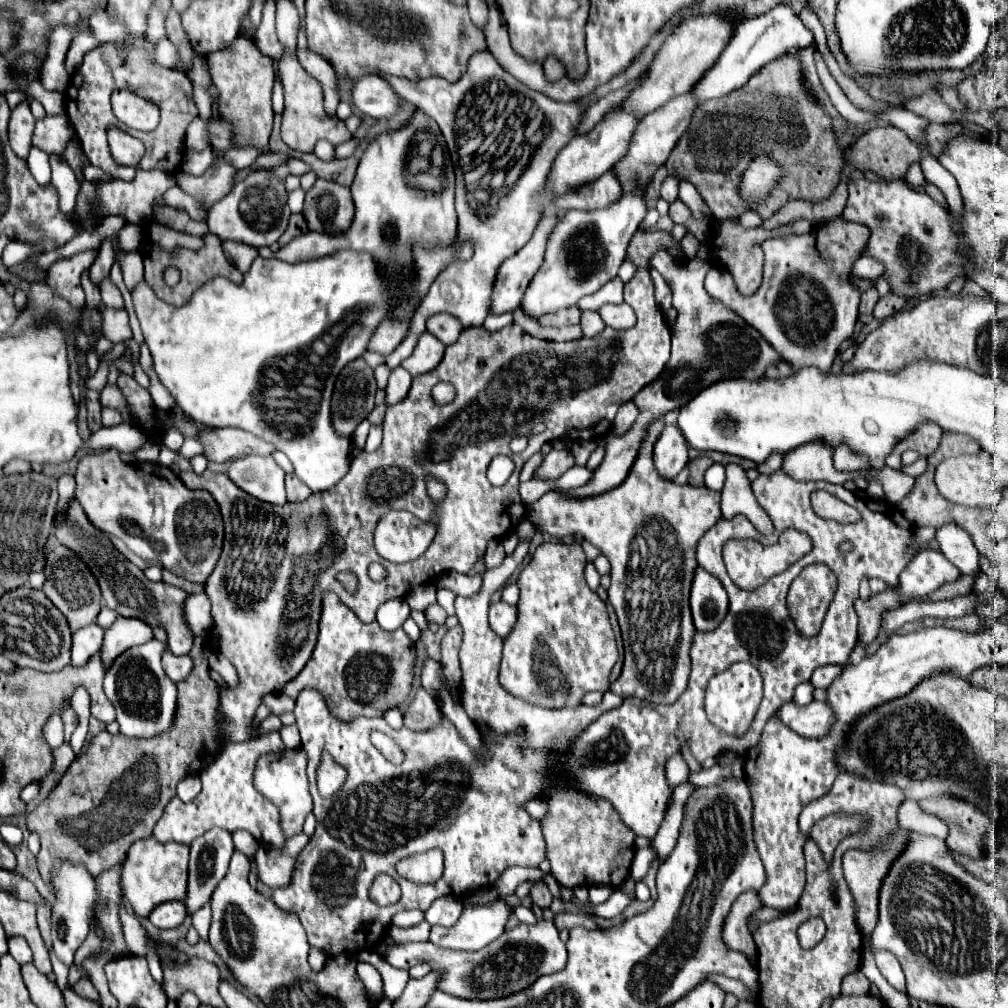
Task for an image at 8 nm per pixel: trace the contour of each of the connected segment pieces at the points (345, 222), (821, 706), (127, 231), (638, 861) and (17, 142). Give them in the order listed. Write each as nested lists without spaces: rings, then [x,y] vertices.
[[[318,180],[304,200],[304,216],[308,230],[324,232],[330,236],[344,234],[354,218],[354,202],[350,188]]]
[[[792,700],[776,710],[776,718],[802,736],[820,738],[824,736],[824,732],[828,732],[828,728],[832,728],[832,708],[828,708],[828,704],[824,702],[798,706]]]
[[[126,224],[120,232],[120,244],[124,250],[136,250],[140,240],[142,240],[144,228],[140,228],[138,224]]]
[[[650,846],[646,848],[640,848],[632,860],[632,868],[630,868],[630,874],[634,876],[634,880],[642,880],[644,874],[648,872],[650,864],[654,862],[654,852]]]
[[[20,104],[12,110],[10,116],[10,146],[18,158],[26,160],[32,148],[32,130],[34,130],[34,116],[28,104]]]

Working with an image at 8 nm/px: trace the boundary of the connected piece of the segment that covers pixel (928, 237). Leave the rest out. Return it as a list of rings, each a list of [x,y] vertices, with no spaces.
[[[866,178],[852,180],[848,190],[850,198],[842,218],[860,224],[874,224],[866,256],[874,256],[886,264],[884,278],[890,280],[894,292],[900,288],[900,292],[908,292],[908,296],[918,298],[930,290],[946,288],[956,274],[966,276],[966,268],[958,254],[954,218],[928,194],[908,188],[904,180],[890,180],[888,184],[882,184]]]

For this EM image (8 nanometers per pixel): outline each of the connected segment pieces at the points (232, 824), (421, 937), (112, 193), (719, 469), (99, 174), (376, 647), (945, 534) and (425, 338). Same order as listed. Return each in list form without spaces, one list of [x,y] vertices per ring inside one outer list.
[[[270,732],[262,738],[250,740],[248,744],[226,744],[218,758],[206,770],[202,770],[202,792],[186,804],[174,796],[154,826],[154,836],[160,842],[174,840],[190,844],[196,836],[208,832],[214,826],[220,826],[228,832],[248,830],[258,842],[281,848],[286,838],[280,827],[278,808],[254,788],[256,762],[262,754],[270,752],[282,752],[282,738],[278,732]]]
[[[424,920],[412,928],[396,928],[390,926],[384,932],[384,938],[392,938],[394,942],[426,942],[430,934],[430,924]]]
[[[140,170],[136,174],[136,178],[132,182],[124,182],[124,180],[112,180],[112,182],[96,182],[98,186],[98,204],[94,206],[98,210],[98,214],[122,214],[126,216],[130,222],[146,222],[154,216],[152,212],[152,204],[156,198],[160,198],[168,188],[176,186],[176,178],[170,172],[162,172],[162,170]]]
[[[712,464],[708,470],[706,470],[706,476],[704,476],[704,484],[712,490],[720,490],[724,486],[724,466],[722,464]]]
[[[86,164],[83,166],[83,174],[86,180],[102,180],[110,181],[113,177],[98,167],[94,167],[91,164]]]
[[[328,590],[322,594],[320,630],[312,658],[304,670],[284,686],[282,694],[296,698],[304,688],[316,688],[324,696],[328,710],[334,710],[334,716],[342,722],[350,722],[356,716],[382,716],[384,710],[396,708],[398,702],[404,702],[408,696],[414,656],[416,648],[402,628],[386,632],[378,622],[360,622],[354,612],[340,602],[336,592]]]
[[[944,524],[936,532],[936,540],[942,548],[942,554],[962,572],[970,574],[980,570],[980,552],[976,550],[970,534],[958,524]]]
[[[422,332],[418,336],[418,344],[416,344],[414,352],[400,366],[404,370],[408,370],[410,376],[420,376],[420,374],[436,368],[436,364],[440,364],[444,350],[446,350],[446,346],[438,338],[434,338],[430,332]]]

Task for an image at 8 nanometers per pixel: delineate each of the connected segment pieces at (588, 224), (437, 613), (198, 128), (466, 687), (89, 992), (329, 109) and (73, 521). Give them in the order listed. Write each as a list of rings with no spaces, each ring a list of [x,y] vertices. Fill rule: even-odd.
[[[642,190],[622,192],[622,196],[614,204],[602,210],[592,210],[592,212],[570,210],[564,218],[558,220],[558,226],[554,228],[548,240],[546,260],[538,270],[536,278],[530,282],[526,296],[522,300],[524,312],[540,318],[548,312],[574,306],[582,296],[600,290],[608,280],[612,280],[618,274],[618,268],[626,256],[628,242],[632,234],[638,230],[644,216],[646,216],[646,198]],[[578,244],[590,244],[590,260],[586,260],[586,264],[582,262]]]
[[[434,604],[432,608],[428,608],[428,612],[426,612],[426,618],[428,618],[428,622],[436,622],[436,624],[444,624],[446,622],[446,618],[448,618],[448,614],[438,606],[438,604]]]
[[[196,118],[190,126],[188,126],[188,148],[192,150],[204,150],[208,148],[208,144],[204,144],[204,128],[208,126],[208,120]]]
[[[522,520],[516,528],[518,534],[522,534],[522,542],[518,548],[504,558],[504,562],[498,568],[490,568],[484,572],[484,584],[476,596],[462,598],[458,596],[454,600],[456,616],[460,620],[460,626],[464,628],[464,640],[460,646],[460,664],[462,664],[462,706],[472,722],[480,720],[480,724],[488,724],[494,732],[512,732],[518,726],[524,726],[528,732],[528,742],[532,748],[552,748],[552,750],[564,750],[568,740],[572,740],[576,734],[582,732],[588,724],[592,724],[600,714],[618,708],[620,702],[624,702],[620,696],[612,692],[604,692],[604,698],[596,706],[576,706],[576,708],[560,708],[560,710],[548,710],[534,704],[528,704],[524,700],[516,700],[510,692],[506,692],[498,682],[498,668],[502,658],[502,638],[490,628],[488,624],[488,602],[492,592],[502,588],[508,578],[514,574],[514,570],[524,562],[528,554],[528,544],[532,538],[532,524],[528,520]]]
[[[82,978],[82,980],[74,986],[74,992],[80,994],[80,996],[84,996],[84,998],[92,998],[92,1000],[96,1000],[96,988],[94,988],[92,982],[86,980],[86,978]]]
[[[298,50],[298,60],[304,64],[304,68],[314,76],[322,88],[324,88],[324,110],[328,116],[336,112],[338,106],[338,92],[336,92],[336,74],[332,66],[318,54],[308,50]]]
[[[78,500],[70,504],[64,516],[56,516],[56,538],[58,542],[64,542],[68,548],[72,548],[80,558],[92,568],[92,572],[98,578],[104,604],[112,610],[116,610],[124,618],[136,618],[146,622],[150,628],[162,626],[168,634],[170,646],[174,648],[174,654],[188,654],[192,648],[192,630],[188,628],[188,622],[184,618],[184,600],[186,592],[176,586],[168,586],[164,582],[150,582],[142,570],[138,570],[132,562],[128,562],[114,546],[112,542],[86,520]]]

